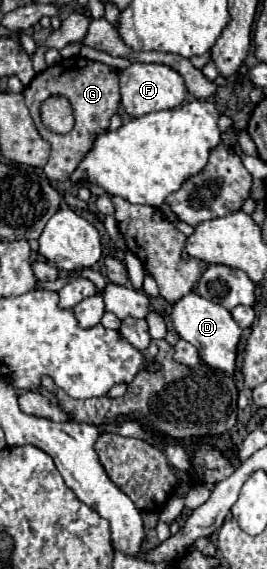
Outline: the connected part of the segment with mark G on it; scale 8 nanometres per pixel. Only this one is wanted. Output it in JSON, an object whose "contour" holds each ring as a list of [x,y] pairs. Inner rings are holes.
{"contour":[[[80,55],[70,57],[70,59],[62,59],[56,65],[48,67],[46,71],[42,71],[40,75],[34,77],[32,85],[28,85],[24,89],[24,99],[26,99],[26,105],[30,109],[30,115],[38,127],[40,135],[52,145],[52,153],[50,153],[50,159],[44,167],[44,173],[52,181],[64,181],[64,179],[70,179],[74,169],[78,169],[82,157],[86,155],[86,151],[90,151],[94,137],[98,137],[98,133],[108,129],[110,117],[118,111],[118,105],[120,105],[118,71],[110,69],[104,63],[88,61]],[[54,95],[66,97],[72,105],[76,125],[68,135],[58,135],[58,133],[46,129],[46,125],[42,125],[42,117],[40,117],[42,101],[46,101],[48,97],[54,97]]]}

